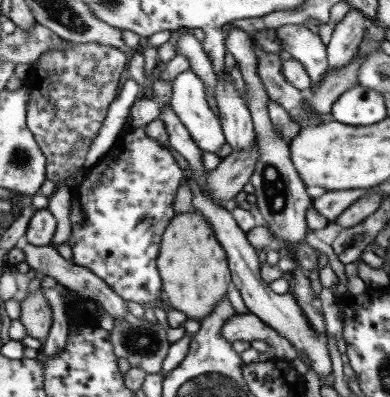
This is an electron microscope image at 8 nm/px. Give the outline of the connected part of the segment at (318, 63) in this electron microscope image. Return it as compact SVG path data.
M282 25L275 33L282 50L302 62L312 84L318 84L328 70L327 49L319 34L302 25Z

